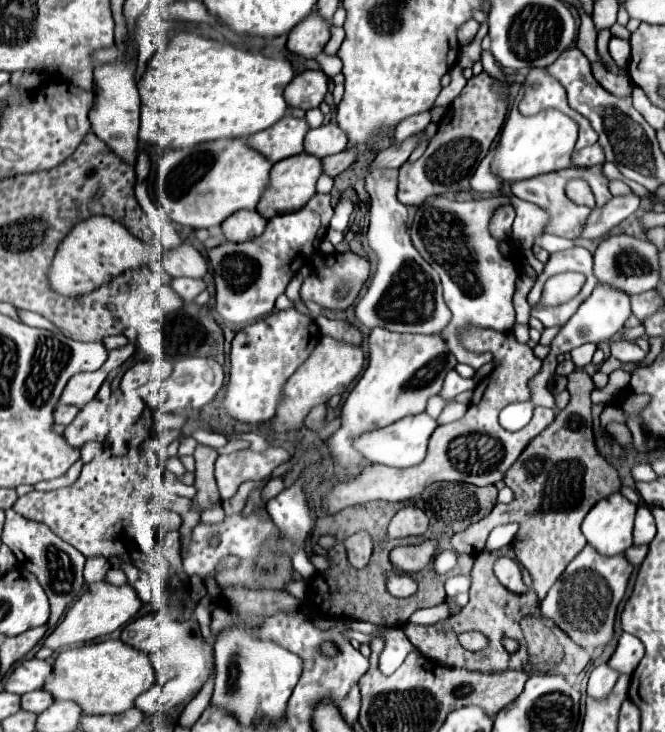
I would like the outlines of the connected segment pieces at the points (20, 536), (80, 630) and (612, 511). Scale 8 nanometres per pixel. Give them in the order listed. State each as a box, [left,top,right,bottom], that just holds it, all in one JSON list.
[[3,510,85,628],[43,580,148,650],[583,492,637,556]]

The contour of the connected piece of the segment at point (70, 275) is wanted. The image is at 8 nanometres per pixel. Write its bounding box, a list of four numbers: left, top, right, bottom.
[49,216,163,296]

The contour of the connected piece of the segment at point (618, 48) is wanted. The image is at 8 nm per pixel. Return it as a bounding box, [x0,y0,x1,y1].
[609,36,631,68]

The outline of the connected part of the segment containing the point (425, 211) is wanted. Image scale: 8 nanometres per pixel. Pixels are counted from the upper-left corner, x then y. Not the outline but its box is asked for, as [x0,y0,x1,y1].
[409,196,515,370]

